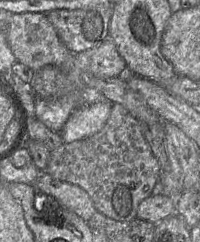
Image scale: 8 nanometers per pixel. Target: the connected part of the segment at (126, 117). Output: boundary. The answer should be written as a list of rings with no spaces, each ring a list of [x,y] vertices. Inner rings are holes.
[[[113,103],[103,128],[94,135],[64,143],[50,152],[45,171],[53,178],[81,187],[90,196],[96,211],[116,221],[131,222],[137,218],[139,204],[153,195],[159,180],[160,165],[147,143],[140,121],[121,104]]]

